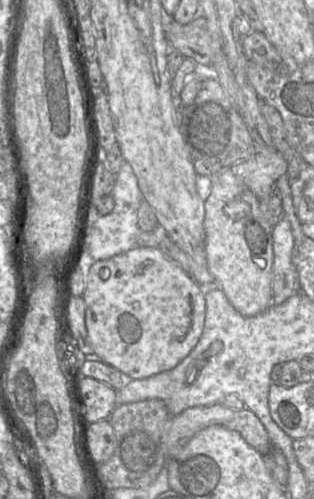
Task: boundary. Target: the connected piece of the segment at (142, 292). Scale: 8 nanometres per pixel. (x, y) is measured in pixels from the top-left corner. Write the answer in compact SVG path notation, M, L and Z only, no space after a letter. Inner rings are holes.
M135 247L95 261L89 268L82 297L86 305L86 328L94 353L132 379L147 378L176 367L197 345L204 329L205 288L168 260L157 247Z

